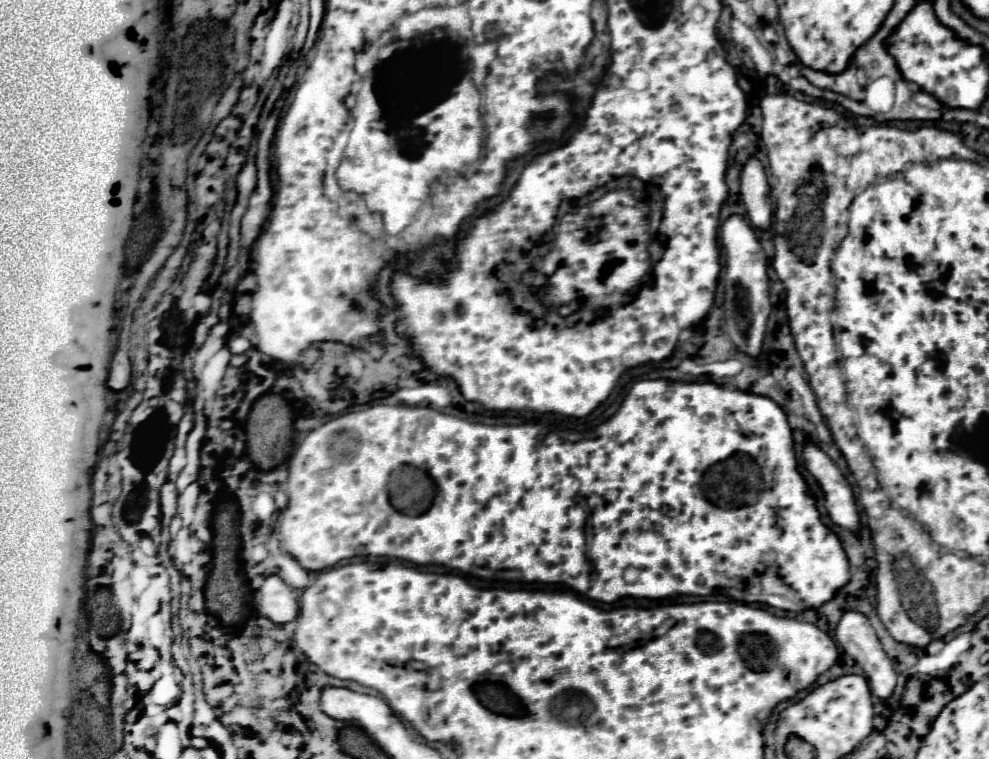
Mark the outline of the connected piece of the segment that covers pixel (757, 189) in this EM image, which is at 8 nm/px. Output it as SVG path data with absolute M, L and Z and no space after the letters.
M756 156L748 158L740 174L740 196L748 210L750 224L762 230L766 230L772 220L772 202L768 192L770 188L762 162Z

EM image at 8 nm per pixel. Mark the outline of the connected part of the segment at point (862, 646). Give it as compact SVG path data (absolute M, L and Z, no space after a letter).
M846 612L842 616L842 620L838 622L836 626L836 642L838 646L862 668L864 672L864 678L868 680L868 686L870 686L870 692L880 698L882 702L888 700L896 688L896 670L892 666L892 660L886 656L886 652L882 650L882 644L874 632L874 628L870 626L868 618L860 612Z

